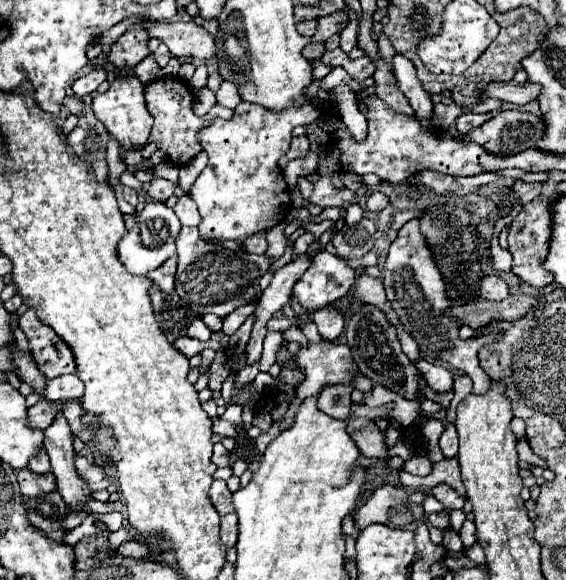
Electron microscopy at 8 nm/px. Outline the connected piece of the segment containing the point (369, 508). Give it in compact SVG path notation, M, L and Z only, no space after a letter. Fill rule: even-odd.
M379 487L357 511L355 511L355 527L361 531L367 525L381 523L391 529L409 529L415 531L423 519L423 507L407 507L407 491L405 487Z

